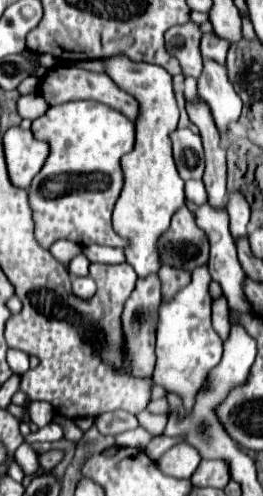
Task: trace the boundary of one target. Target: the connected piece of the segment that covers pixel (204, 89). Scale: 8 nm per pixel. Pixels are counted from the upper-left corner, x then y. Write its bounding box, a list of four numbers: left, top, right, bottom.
[198,61,242,135]

